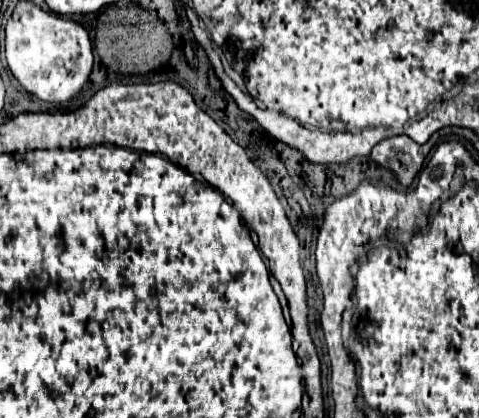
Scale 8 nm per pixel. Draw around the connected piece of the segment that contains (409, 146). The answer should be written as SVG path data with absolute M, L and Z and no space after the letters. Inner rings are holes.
M396 135L396 137L384 139L384 141L380 141L378 145L374 145L370 157L372 157L378 165L382 165L382 167L386 167L386 169L392 169L392 171L396 173L398 181L408 187L408 185L412 183L412 179L416 177L416 173L420 171L424 159L426 159L426 153L428 153L434 145L436 145L434 139L428 141L426 151L424 151L422 145L418 145L416 141L412 141L408 135ZM404 153L408 153L408 155L412 157L412 163L410 163L408 169L402 169L402 163L400 163Z

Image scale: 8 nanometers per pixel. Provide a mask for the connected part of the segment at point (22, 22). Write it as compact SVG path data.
M20 1L6 25L6 61L28 93L40 101L66 103L82 91L92 73L92 41L76 21L60 19L30 1Z

